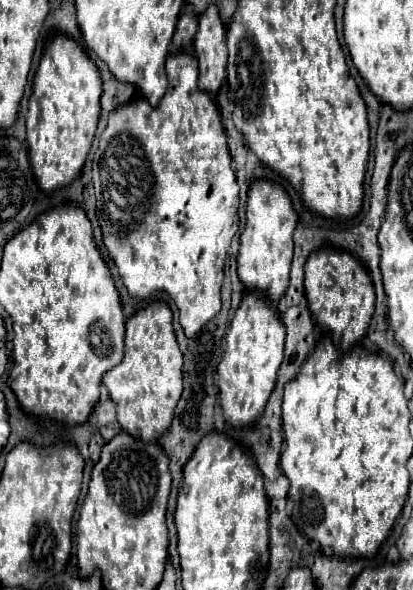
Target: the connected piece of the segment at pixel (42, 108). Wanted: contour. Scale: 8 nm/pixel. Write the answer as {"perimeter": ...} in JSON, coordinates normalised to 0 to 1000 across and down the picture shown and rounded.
{"perimeter":[[[143,59],[123,69],[123,76],[109,83],[104,100],[94,107],[94,117],[85,124],[85,144],[70,168],[70,188],[65,188],[65,246],[70,246],[70,276],[80,286],[80,297],[94,307],[94,317],[104,324],[128,324],[143,317],[162,317],[201,286],[211,273],[211,259],[225,246],[240,195],[245,195],[245,131],[230,114],[230,107],[215,100],[211,90],[167,63]]]}

